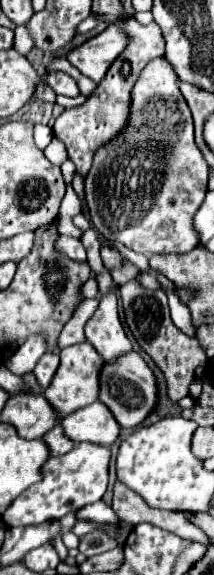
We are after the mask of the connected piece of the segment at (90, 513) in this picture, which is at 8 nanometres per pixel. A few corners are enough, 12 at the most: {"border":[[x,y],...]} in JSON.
{"border":[[102,499],[82,507],[78,519],[110,523],[116,527],[120,519]]}

